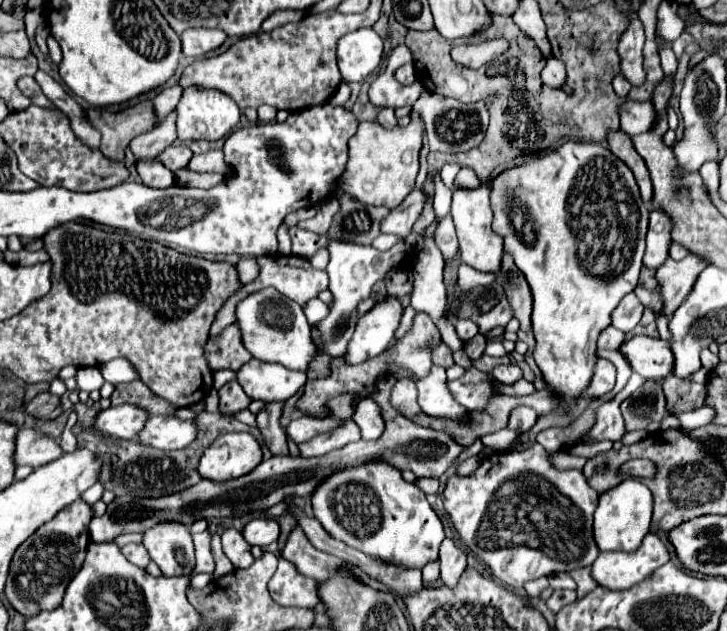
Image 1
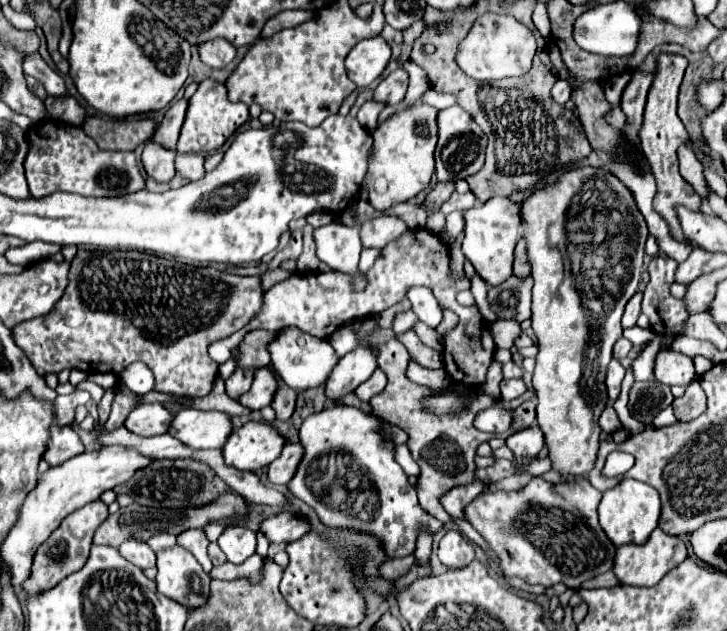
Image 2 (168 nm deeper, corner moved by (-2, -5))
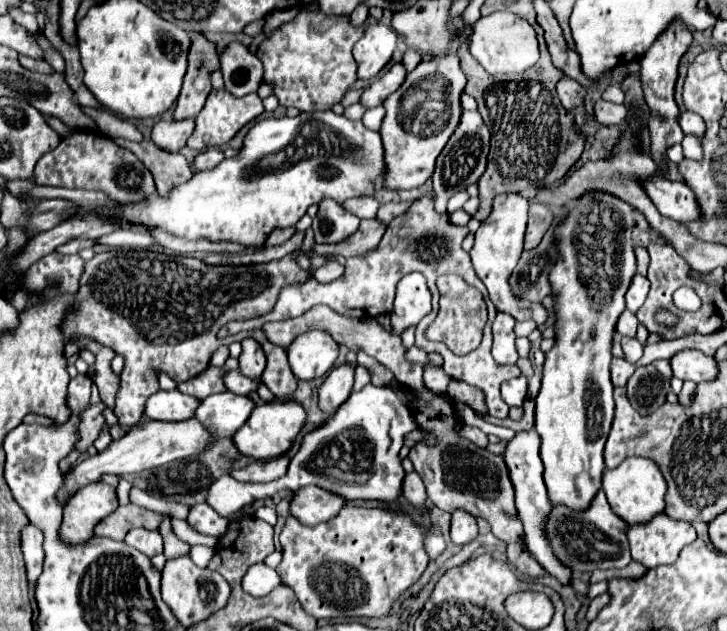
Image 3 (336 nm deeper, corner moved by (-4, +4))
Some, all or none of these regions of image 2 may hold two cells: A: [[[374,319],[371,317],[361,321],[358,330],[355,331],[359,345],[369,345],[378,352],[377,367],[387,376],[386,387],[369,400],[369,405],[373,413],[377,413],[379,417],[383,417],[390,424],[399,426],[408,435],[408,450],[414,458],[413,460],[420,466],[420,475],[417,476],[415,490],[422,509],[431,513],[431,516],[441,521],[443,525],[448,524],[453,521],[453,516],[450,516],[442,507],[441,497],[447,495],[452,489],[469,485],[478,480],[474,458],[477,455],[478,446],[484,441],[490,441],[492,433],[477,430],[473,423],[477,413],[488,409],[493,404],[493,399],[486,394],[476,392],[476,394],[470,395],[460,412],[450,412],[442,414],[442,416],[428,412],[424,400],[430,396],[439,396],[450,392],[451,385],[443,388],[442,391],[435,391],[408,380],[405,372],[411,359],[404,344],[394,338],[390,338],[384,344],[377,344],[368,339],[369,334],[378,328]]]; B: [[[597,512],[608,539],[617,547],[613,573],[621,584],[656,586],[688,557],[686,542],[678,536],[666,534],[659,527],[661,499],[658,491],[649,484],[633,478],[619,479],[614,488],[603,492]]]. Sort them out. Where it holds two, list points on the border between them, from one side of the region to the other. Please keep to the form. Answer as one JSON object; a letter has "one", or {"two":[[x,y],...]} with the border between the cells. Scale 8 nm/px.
{"A":"one","B":{"two":[[658,527],[641,543],[623,543],[617,547]]}}

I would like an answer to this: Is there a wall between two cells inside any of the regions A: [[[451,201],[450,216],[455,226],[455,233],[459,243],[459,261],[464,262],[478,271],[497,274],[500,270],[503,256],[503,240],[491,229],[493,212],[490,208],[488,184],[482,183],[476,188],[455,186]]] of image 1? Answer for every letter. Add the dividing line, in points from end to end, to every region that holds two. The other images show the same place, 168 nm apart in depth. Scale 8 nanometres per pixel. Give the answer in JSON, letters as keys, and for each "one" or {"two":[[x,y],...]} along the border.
{"A":"one"}

